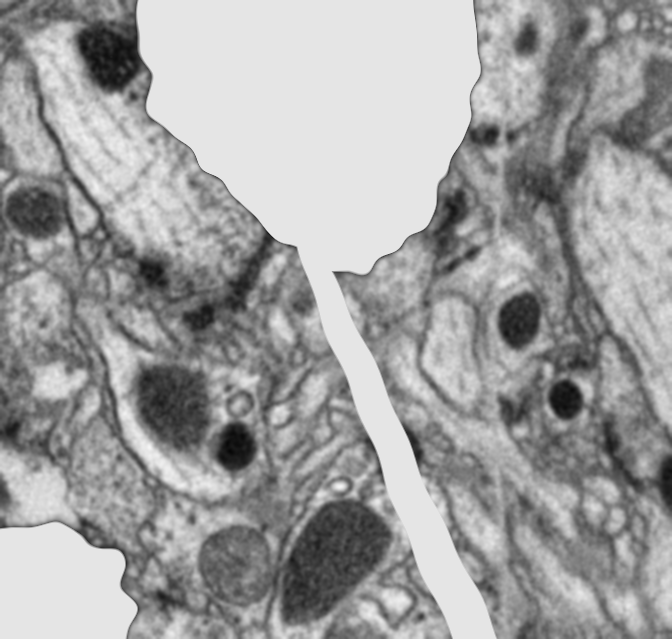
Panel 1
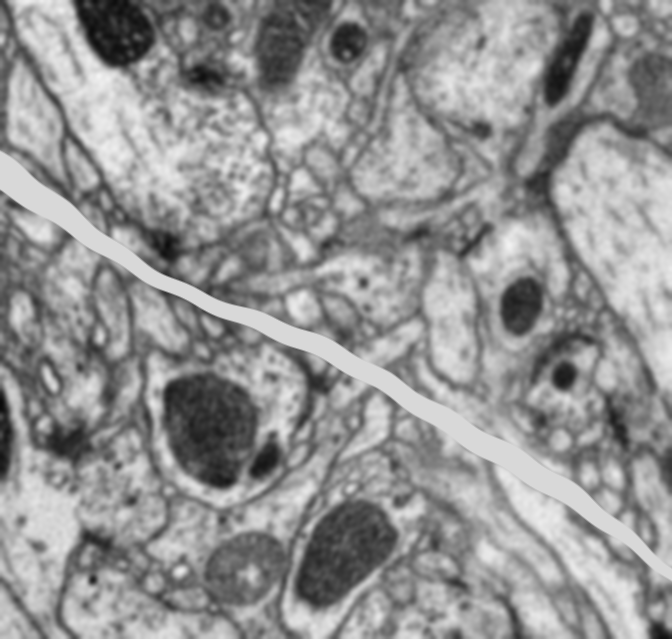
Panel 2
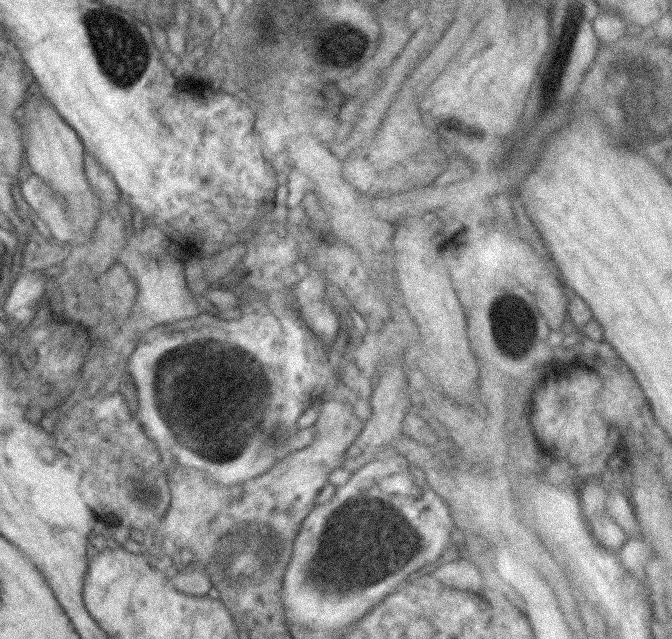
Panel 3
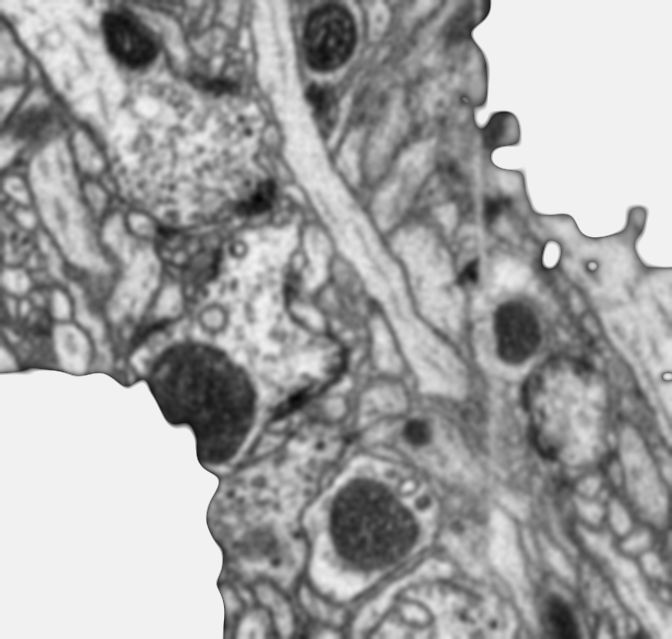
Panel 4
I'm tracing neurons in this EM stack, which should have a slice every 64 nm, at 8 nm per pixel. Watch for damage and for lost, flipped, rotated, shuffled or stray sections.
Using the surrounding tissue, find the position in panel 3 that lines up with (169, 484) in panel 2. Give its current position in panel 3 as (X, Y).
(165, 459)

